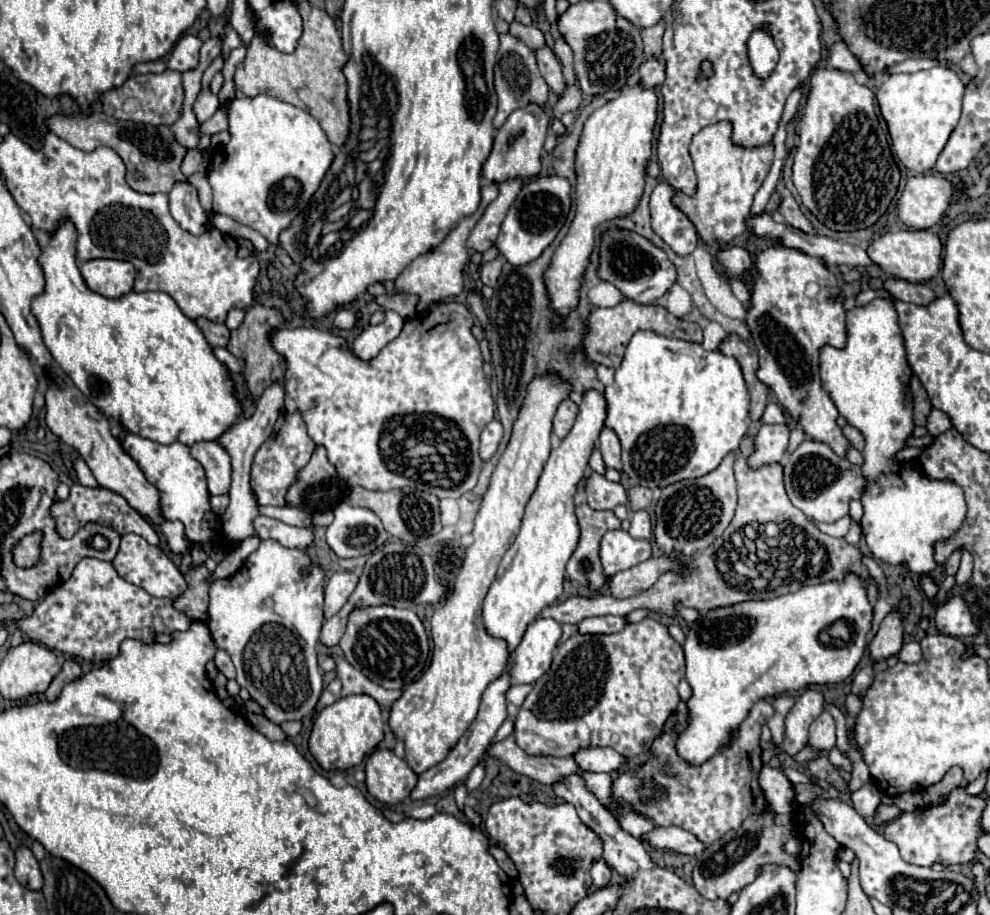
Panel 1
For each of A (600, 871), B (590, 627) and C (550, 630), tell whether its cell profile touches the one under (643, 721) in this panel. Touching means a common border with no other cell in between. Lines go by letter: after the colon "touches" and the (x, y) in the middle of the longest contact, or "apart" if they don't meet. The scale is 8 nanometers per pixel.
A: apart
B: touches (603, 633)
C: touches (549, 665)

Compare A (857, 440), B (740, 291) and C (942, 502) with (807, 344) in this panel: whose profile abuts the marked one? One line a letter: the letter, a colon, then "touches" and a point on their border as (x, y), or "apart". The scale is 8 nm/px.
A: touches (842, 432)
B: touches (751, 298)
C: touches (818, 364)

